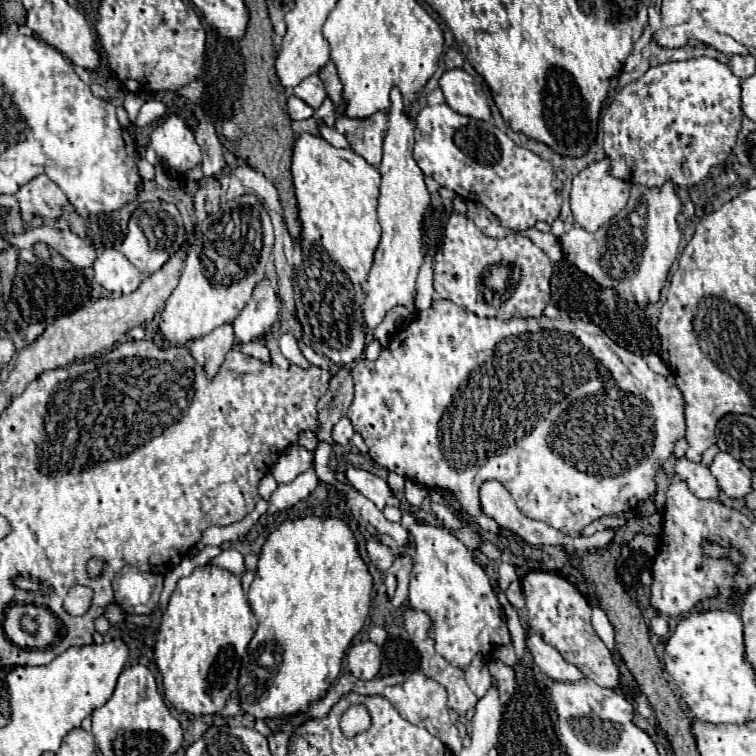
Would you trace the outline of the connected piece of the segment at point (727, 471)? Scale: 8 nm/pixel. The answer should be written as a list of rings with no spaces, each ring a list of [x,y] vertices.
[[[718,453],[710,471],[730,499],[744,499],[752,489],[752,471],[744,463],[736,461],[730,453]]]

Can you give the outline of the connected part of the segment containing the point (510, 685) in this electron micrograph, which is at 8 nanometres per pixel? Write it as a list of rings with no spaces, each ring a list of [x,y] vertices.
[[[492,661],[488,665],[488,669],[490,669],[490,675],[496,679],[500,701],[506,703],[514,695],[514,689],[516,689],[516,679],[514,679],[512,667],[508,667],[504,663],[498,663],[498,661]]]

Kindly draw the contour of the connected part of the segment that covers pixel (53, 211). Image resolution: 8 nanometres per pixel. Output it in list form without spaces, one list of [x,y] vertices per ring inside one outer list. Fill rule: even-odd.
[[[38,175],[30,183],[22,185],[14,197],[24,217],[38,215],[42,219],[56,219],[68,203],[62,189],[46,175]]]

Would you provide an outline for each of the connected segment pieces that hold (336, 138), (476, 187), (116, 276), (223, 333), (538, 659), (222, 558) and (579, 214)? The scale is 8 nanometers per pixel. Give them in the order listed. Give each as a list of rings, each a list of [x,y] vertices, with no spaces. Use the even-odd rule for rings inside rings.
[[[320,123],[320,125],[318,125],[318,131],[320,131],[320,135],[322,135],[322,137],[324,137],[328,143],[332,143],[334,147],[348,147],[348,141],[346,141],[346,137],[342,137],[338,131],[330,129],[328,125]]]
[[[434,105],[434,107],[424,107],[418,113],[414,137],[416,137],[414,159],[422,169],[422,173],[438,181],[442,187],[452,189],[462,199],[476,201],[488,207],[498,217],[502,227],[512,231],[526,231],[534,227],[534,223],[538,221],[546,221],[548,225],[552,225],[552,221],[558,219],[560,205],[550,185],[554,175],[550,161],[538,157],[536,153],[530,153],[530,149],[518,147],[502,129],[496,127],[494,121],[476,121],[472,117],[464,117],[452,111],[448,105]]]
[[[106,249],[94,263],[94,279],[114,295],[132,293],[142,283],[140,271],[116,249]]]
[[[222,325],[208,333],[202,339],[196,339],[190,343],[190,353],[198,365],[204,367],[206,377],[214,377],[224,361],[224,355],[232,349],[234,335],[232,325]]]
[[[526,629],[526,649],[530,651],[534,663],[550,677],[550,679],[558,679],[558,681],[578,681],[584,675],[570,663],[566,663],[562,659],[562,655],[548,645],[542,635],[536,629]]]
[[[226,549],[222,551],[218,557],[214,557],[210,563],[216,563],[228,571],[232,571],[236,577],[242,577],[246,571],[246,563],[244,563],[244,555],[236,549]]]
[[[608,159],[590,163],[572,181],[570,209],[572,209],[574,221],[580,227],[584,227],[586,231],[596,231],[598,227],[602,227],[606,221],[610,221],[616,213],[620,213],[626,207],[630,185],[626,181],[620,181],[620,179],[608,175],[608,167],[610,167],[610,161]]]

